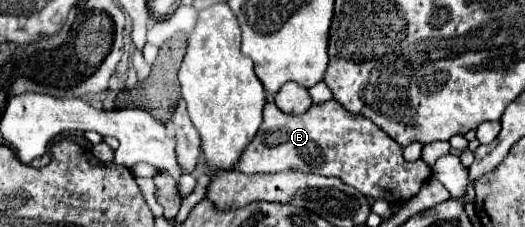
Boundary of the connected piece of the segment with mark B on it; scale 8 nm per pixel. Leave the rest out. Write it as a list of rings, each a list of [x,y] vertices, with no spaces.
[[[335,99],[321,105],[311,105],[305,115],[285,115],[273,101],[267,101],[257,135],[243,149],[231,171],[245,175],[299,171],[339,177],[343,183],[355,187],[363,195],[387,199],[391,203],[417,195],[425,179],[431,175],[431,169],[421,159],[417,163],[405,163],[401,147],[393,143],[389,135],[377,129],[375,123],[369,123],[369,119],[347,113]]]

